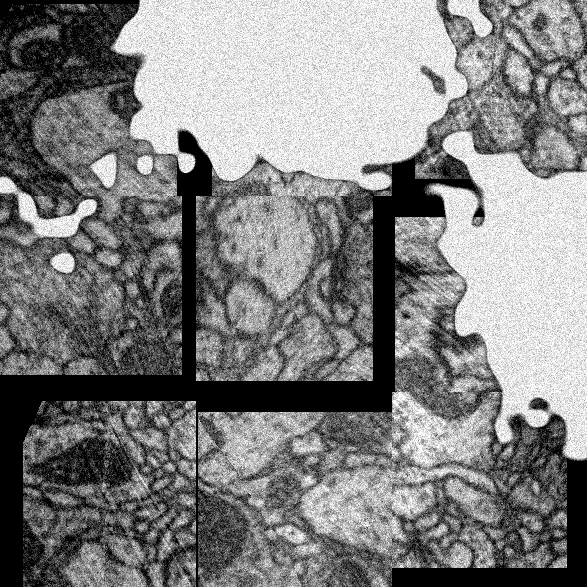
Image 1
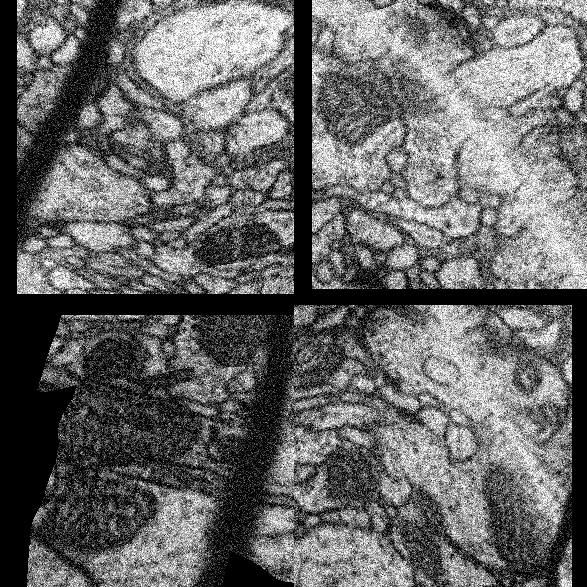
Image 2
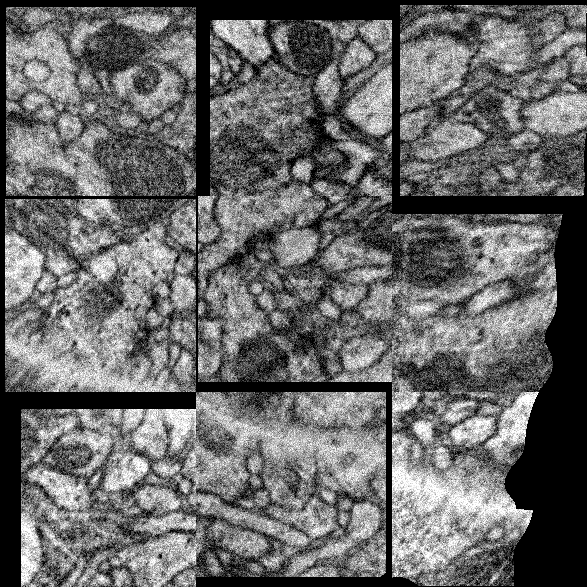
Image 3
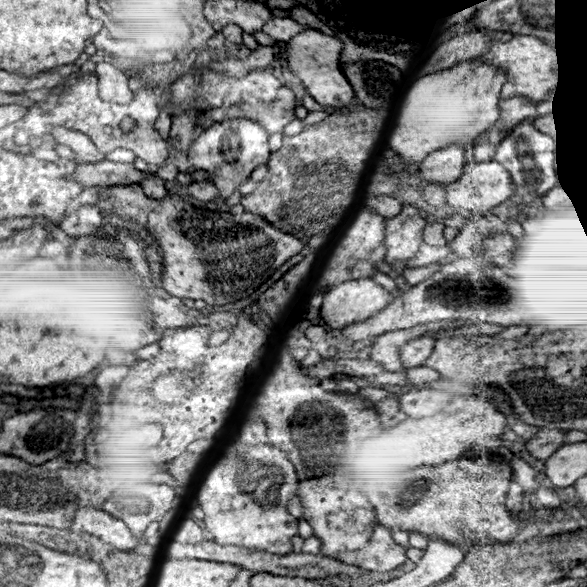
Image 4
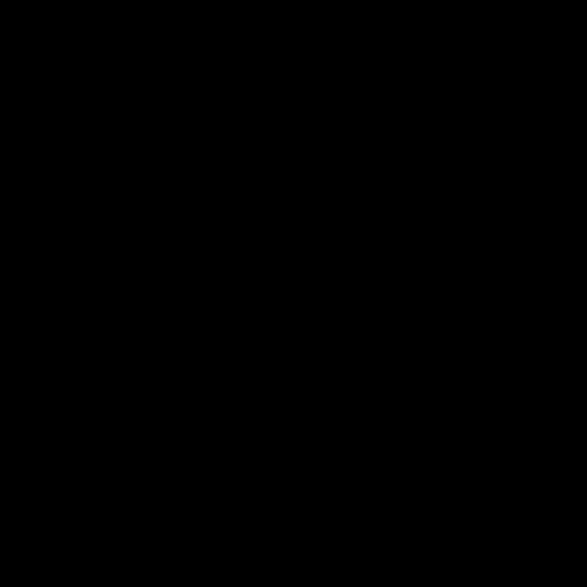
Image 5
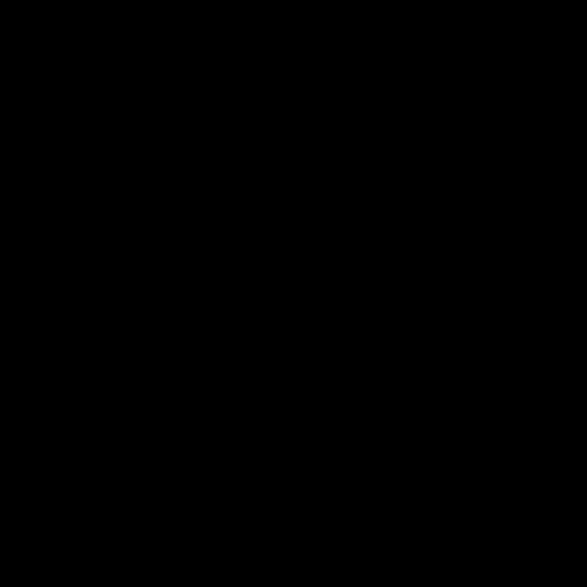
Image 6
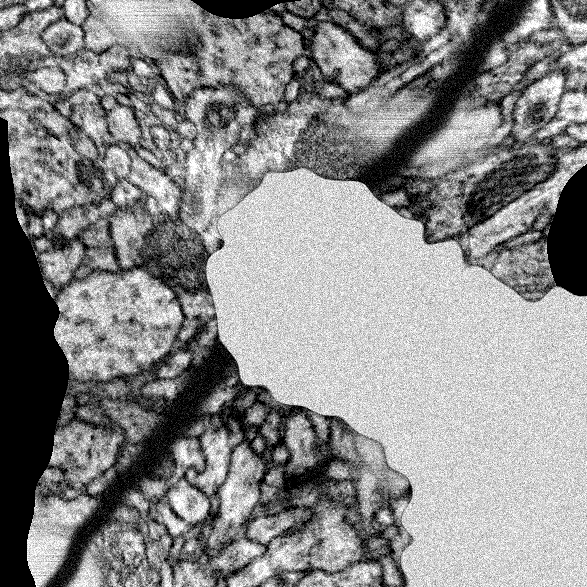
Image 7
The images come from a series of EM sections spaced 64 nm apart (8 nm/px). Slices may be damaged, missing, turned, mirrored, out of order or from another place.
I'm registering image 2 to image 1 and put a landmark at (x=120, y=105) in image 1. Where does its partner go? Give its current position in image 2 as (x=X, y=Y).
(x=149, y=506)

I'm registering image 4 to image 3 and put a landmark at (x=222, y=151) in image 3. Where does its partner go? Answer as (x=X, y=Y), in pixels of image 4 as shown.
(x=305, y=193)

